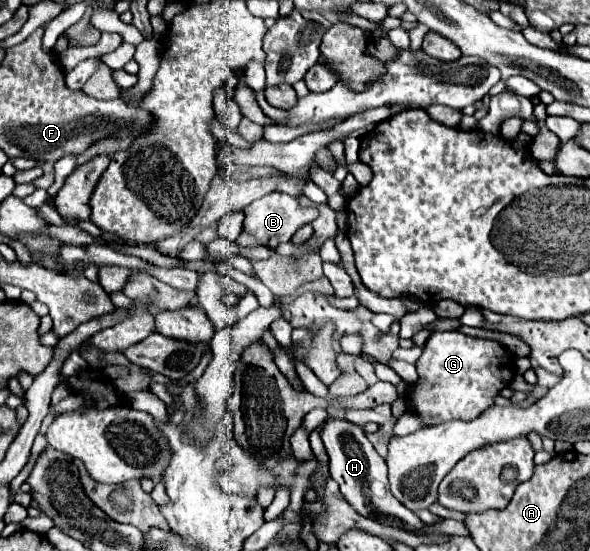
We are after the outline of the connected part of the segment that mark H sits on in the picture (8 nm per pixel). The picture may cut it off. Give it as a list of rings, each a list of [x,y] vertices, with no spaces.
[[[327,417],[327,421],[321,427],[321,441],[329,453],[331,461],[331,477],[339,483],[339,491],[345,495],[349,505],[363,517],[369,517],[373,521],[379,521],[383,525],[399,527],[399,529],[419,529],[423,521],[403,507],[391,493],[389,493],[389,483],[387,483],[387,465],[385,459],[375,451],[371,441],[365,437],[363,427],[337,419],[337,417]]]

